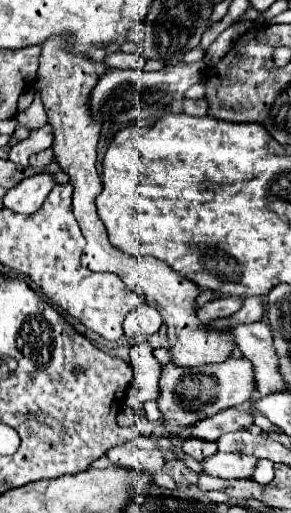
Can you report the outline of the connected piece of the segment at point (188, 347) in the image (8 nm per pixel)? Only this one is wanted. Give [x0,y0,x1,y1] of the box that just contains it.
[35,36,233,368]

